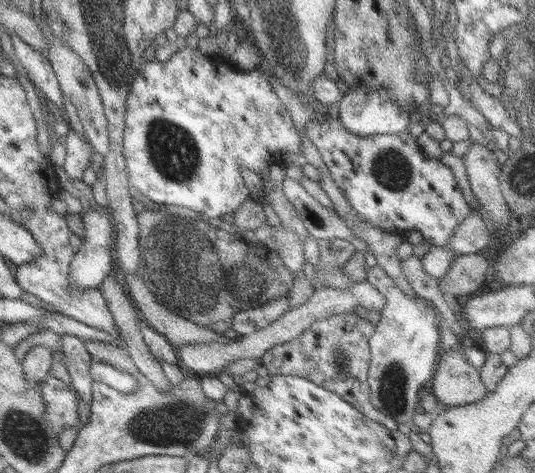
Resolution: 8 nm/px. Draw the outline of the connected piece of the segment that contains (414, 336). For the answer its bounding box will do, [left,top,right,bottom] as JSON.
[365,265,439,425]

